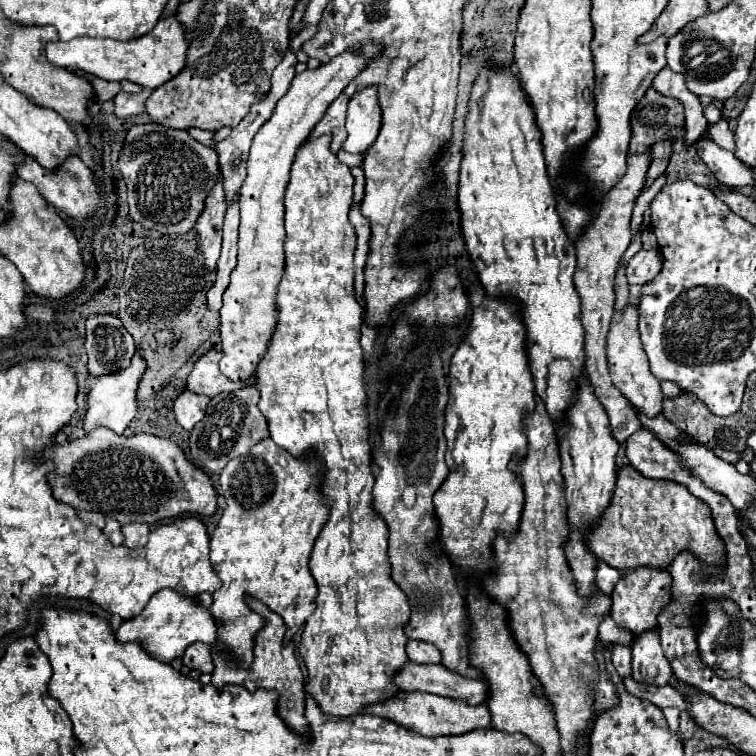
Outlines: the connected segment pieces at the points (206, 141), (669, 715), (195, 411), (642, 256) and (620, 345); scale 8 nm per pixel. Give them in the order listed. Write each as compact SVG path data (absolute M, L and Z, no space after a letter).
M187 129L187 133L195 139L195 141L199 141L199 143L203 143L203 145L209 145L209 147L213 147L213 131L201 131L201 129Z
M665 707L665 709L663 709L663 715L665 715L667 723L669 723L669 729L677 735L677 725L679 725L679 709L677 709L677 707Z
M183 391L177 401L175 401L175 417L177 417L177 423L191 431L203 417L205 417L205 409L209 405L209 397L205 395L197 395L193 391Z
M641 249L627 265L627 281L629 285L643 285L657 277L663 267L663 257L659 251Z
M627 305L623 311L615 311L613 321L611 321L611 329L607 335L607 359L609 359L609 371L613 377L615 387L631 401L631 405L649 415L655 417L661 413L661 403L663 403L663 393L661 393L661 385L659 381L651 375L649 371L649 359L643 351L641 339L639 339L639 329L637 329L637 321L639 321L639 311L637 307Z

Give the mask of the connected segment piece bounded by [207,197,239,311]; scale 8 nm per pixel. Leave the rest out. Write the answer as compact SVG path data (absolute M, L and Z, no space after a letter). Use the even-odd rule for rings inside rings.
M235 197L225 213L223 223L223 249L217 261L217 281L207 293L209 309L221 309L221 297L229 285L229 275L237 265L237 229L239 229L239 197Z

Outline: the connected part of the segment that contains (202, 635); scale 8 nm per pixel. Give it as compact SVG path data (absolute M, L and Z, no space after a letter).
M161 589L157 595L151 597L141 615L121 623L121 627L115 631L115 639L121 643L137 641L157 661L171 663L173 659L183 657L185 649L197 641L211 645L217 639L217 629L209 609L201 607L195 599L187 599L175 591Z

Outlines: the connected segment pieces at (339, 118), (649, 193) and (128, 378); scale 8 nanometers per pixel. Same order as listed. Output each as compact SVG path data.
M341 93L331 105L329 109L325 111L323 119L315 125L315 129L311 131L309 137L319 137L319 135L325 135L325 133L333 133L333 151L339 153L341 151L341 145L345 141L345 117L347 117L347 103L349 103L349 97L345 97L345 93Z
M661 175L657 177L657 181L653 181L653 185L649 189L645 189L645 193L639 195L637 199L637 205L635 205L635 211L633 211L633 221L631 221L631 231L637 233L637 227L641 225L641 219L643 219L643 213L649 209L649 203L653 201L653 197L667 185L667 175Z
M137 345L137 351L135 351L131 363L125 369L119 369L117 373L101 375L95 379L95 383L91 385L91 389L87 393L87 413L83 419L83 429L87 433L91 433L97 427L107 427L107 429L113 429L115 433L125 431L125 427L137 415L137 387L139 387L139 381L141 381L141 375L145 373L145 369L147 369L147 363L141 357L139 345Z

